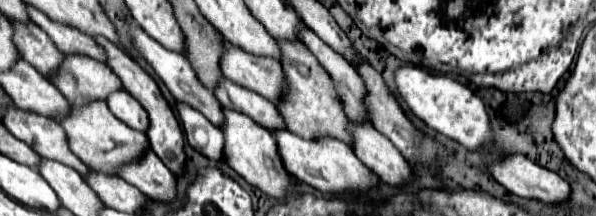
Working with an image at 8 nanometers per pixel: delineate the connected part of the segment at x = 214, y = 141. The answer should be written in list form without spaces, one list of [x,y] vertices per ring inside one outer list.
[[[179,102],[177,104],[183,128],[185,128],[185,136],[187,142],[201,152],[203,156],[207,156],[213,162],[225,162],[225,136],[221,134],[221,130],[217,126],[213,126],[203,114],[199,114],[197,110],[193,110],[191,106]]]

